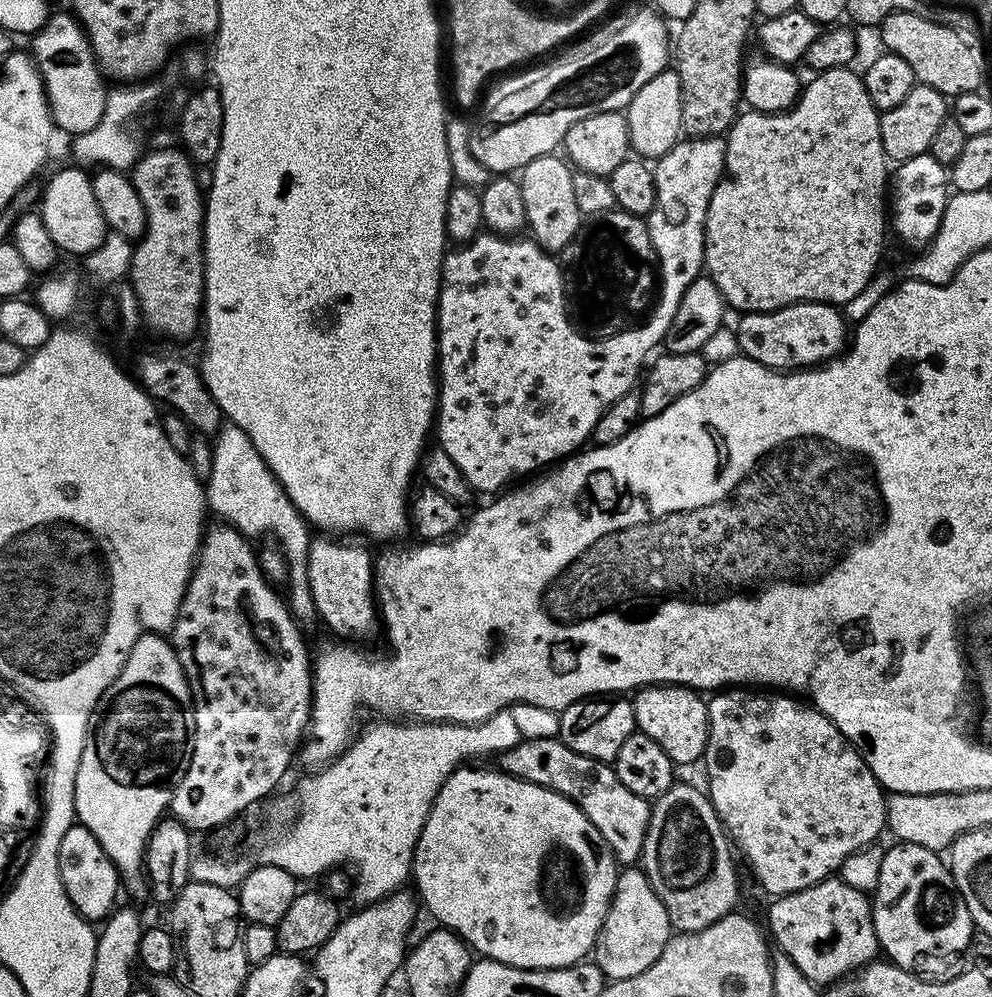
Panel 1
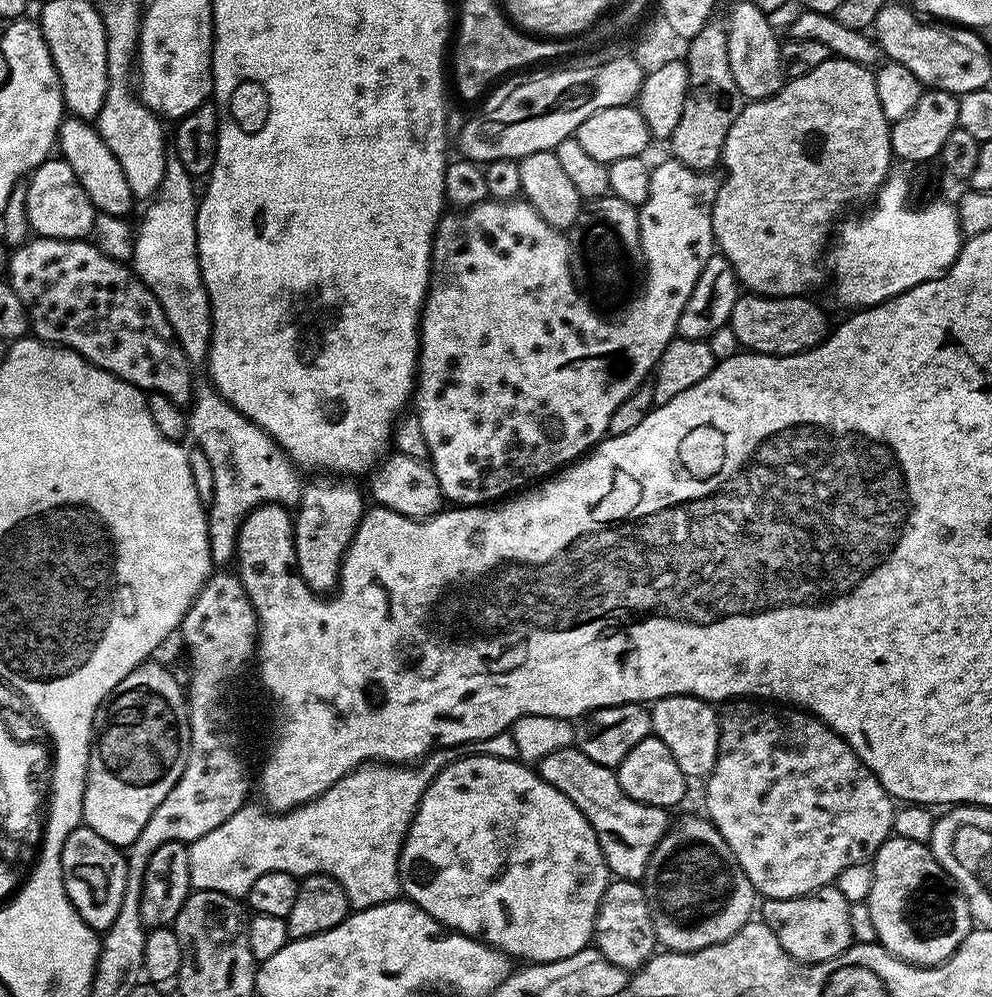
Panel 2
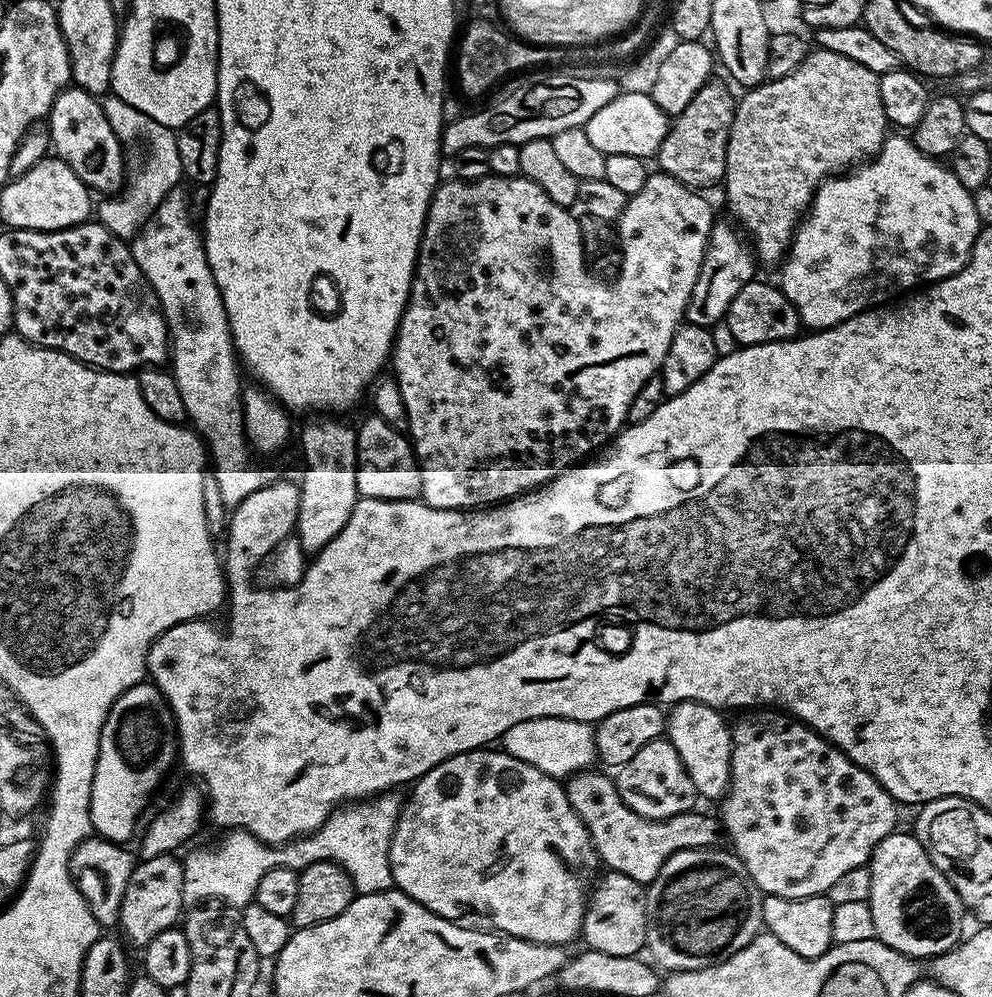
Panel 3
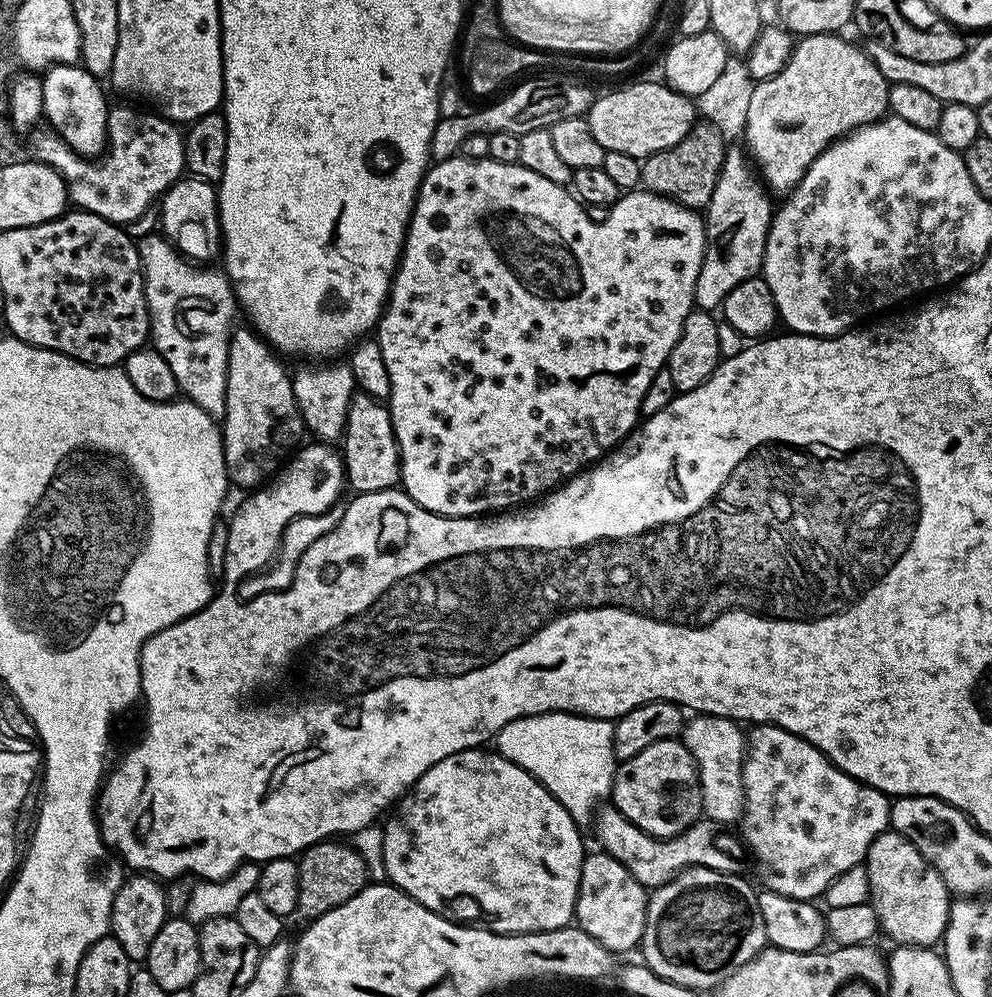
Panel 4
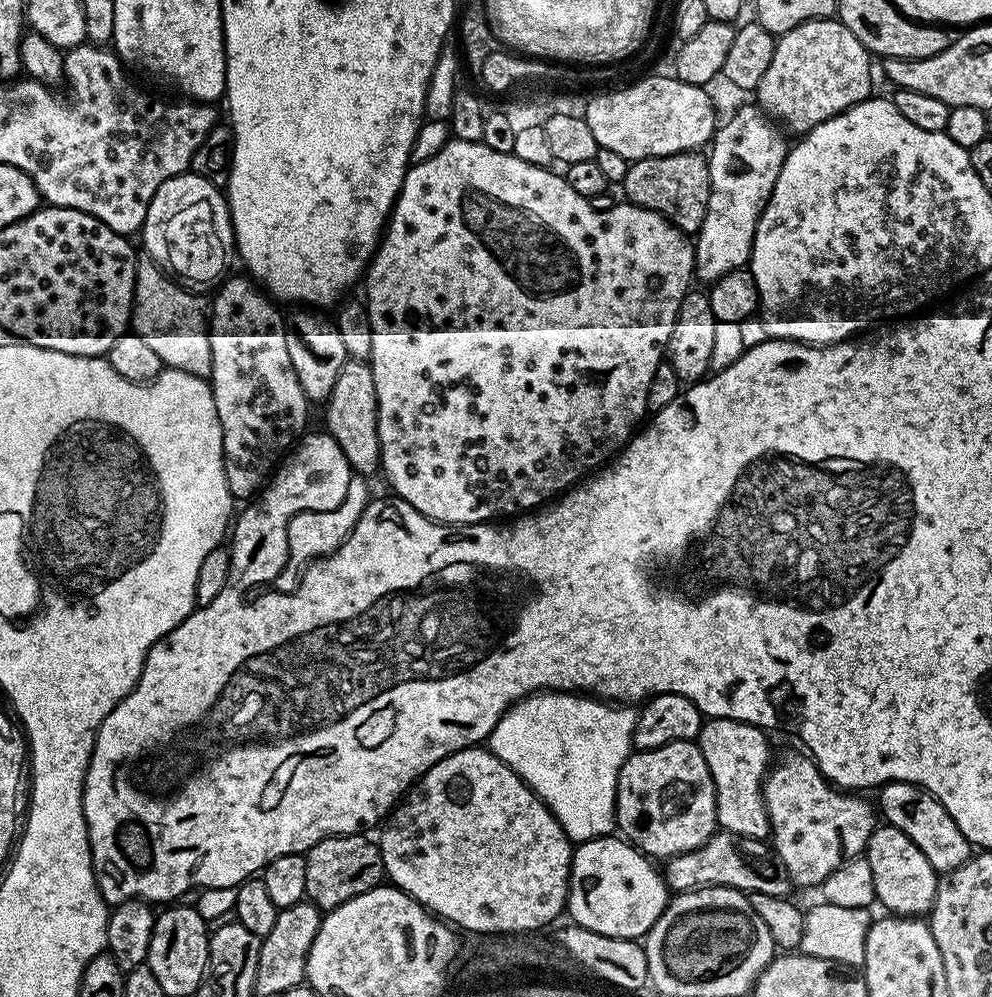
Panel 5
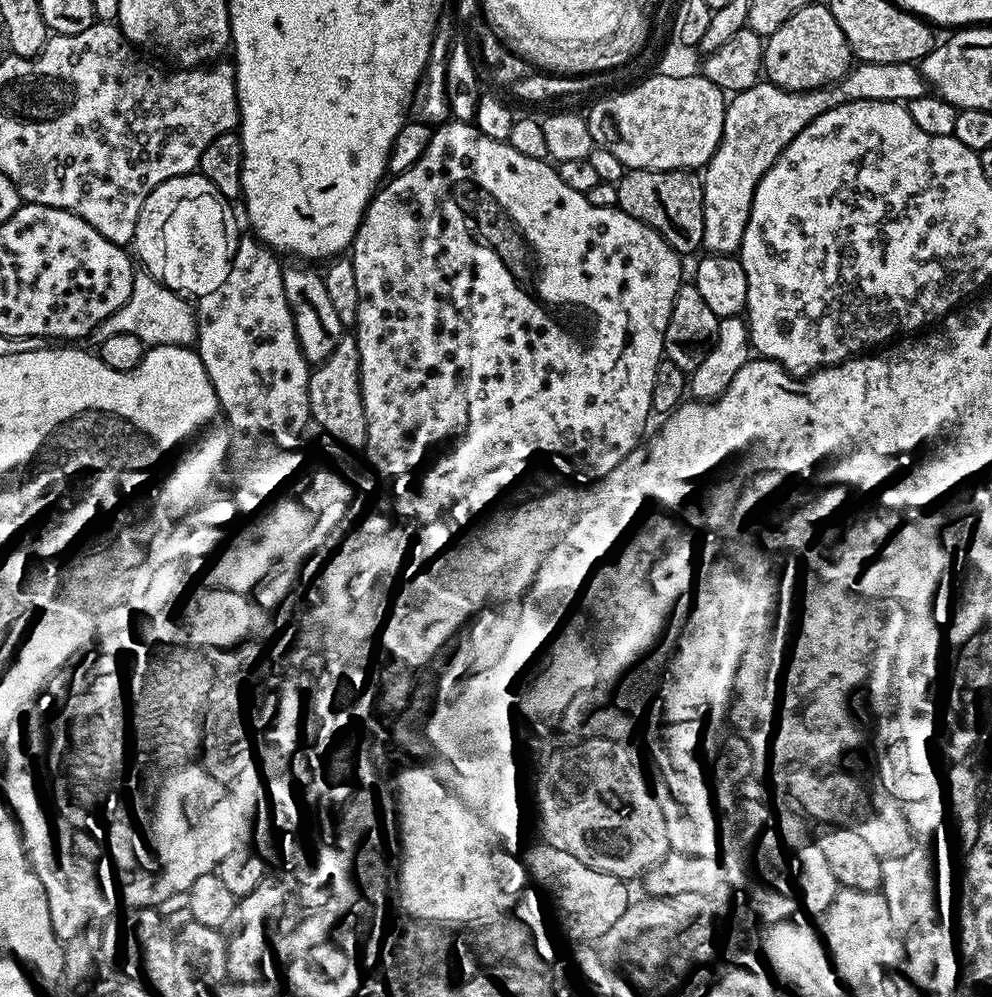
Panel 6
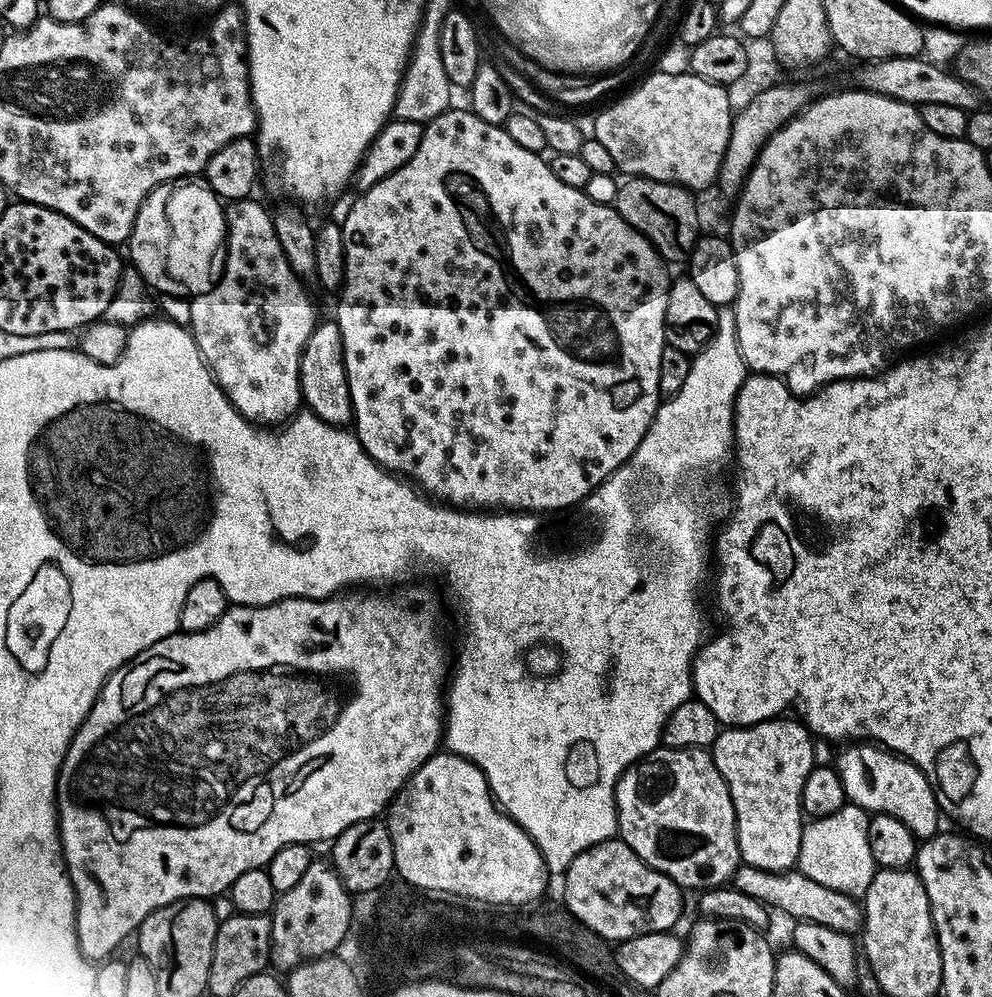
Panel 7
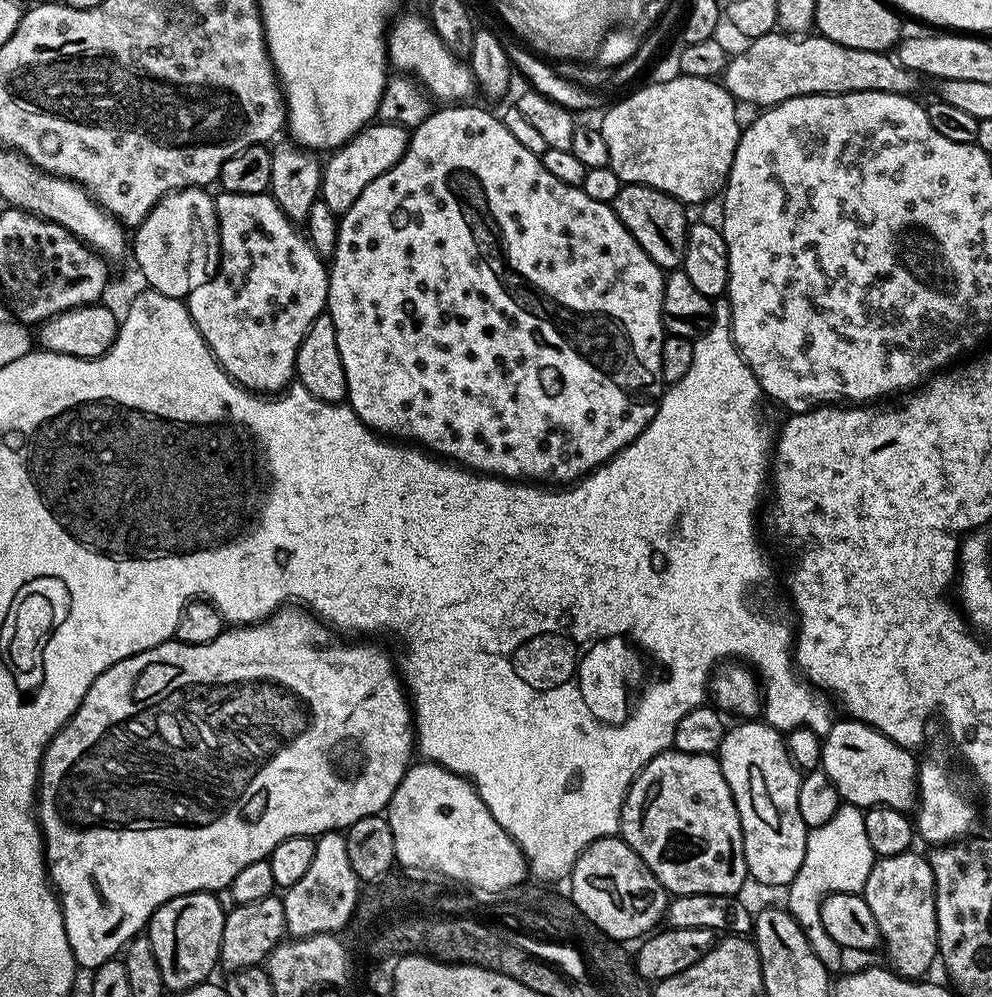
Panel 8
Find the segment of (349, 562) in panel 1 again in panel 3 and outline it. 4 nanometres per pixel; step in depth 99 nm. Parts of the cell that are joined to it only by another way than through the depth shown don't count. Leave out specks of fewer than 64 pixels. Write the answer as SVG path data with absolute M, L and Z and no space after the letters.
M316 414L304 424L300 432L300 448L308 469L304 481L299 481L300 505L294 536L306 554L315 554L350 522L357 502L356 495L356 428L343 424L343 419L332 414Z

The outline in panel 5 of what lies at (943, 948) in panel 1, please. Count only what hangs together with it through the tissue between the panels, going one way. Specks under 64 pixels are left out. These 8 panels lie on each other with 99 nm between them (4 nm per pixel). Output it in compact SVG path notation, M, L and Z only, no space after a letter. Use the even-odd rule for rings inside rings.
M878 826L868 839L866 859L873 875L875 899L889 913L897 916L923 917L931 913L936 897L938 873L932 869L926 854L902 834L902 830L891 826ZM924 912L924 913L923 913Z

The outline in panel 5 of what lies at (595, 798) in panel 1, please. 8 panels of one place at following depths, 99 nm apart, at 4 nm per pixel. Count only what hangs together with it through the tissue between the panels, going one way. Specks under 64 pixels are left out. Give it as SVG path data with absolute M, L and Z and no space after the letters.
M717 830L701 848L681 856L673 856L667 861L668 869L663 869L664 883L673 893L687 892L690 888L703 888L709 884L736 888L745 894L761 892L771 896L789 895L790 880L784 865L770 851L764 840L750 840L735 836L733 832Z

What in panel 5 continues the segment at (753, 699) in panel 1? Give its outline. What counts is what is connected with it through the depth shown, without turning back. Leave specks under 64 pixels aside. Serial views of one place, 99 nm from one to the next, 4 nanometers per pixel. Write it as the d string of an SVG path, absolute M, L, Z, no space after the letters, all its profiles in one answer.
M811 755L784 756L780 761L769 767L768 775L764 777L764 805L768 811L768 826L770 829L770 844L784 865L784 871L790 877L791 883L800 888L812 888L823 885L847 861L857 859L867 849L868 839L878 827L878 812L863 800L863 795L849 794L837 790L825 780L820 768Z

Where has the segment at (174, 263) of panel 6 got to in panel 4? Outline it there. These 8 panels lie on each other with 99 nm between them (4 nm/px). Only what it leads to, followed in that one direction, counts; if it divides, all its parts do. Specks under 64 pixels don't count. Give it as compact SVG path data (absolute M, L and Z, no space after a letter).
M199 178L177 180L159 201L158 228L181 256L193 262L212 262L215 256L217 259L222 252L217 189L209 181Z

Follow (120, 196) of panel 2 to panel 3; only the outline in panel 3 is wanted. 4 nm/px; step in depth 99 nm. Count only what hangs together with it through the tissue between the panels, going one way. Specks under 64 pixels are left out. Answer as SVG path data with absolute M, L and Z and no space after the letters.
M75 86L63 88L58 98L54 98L46 125L51 137L51 151L59 160L66 162L66 166L70 166L70 170L74 170L74 174L78 174L78 178L82 178L82 182L93 193L112 194L125 183L124 148L111 130L97 97Z

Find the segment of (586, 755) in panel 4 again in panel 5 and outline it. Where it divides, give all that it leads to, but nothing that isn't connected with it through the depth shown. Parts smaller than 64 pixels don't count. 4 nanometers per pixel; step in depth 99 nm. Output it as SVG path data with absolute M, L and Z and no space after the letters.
M545 690L537 692L531 696L526 696L522 700L516 701L504 717L494 726L492 735L488 737L486 744L490 751L498 757L504 764L509 764L518 773L525 784L543 800L546 805L556 815L556 821L564 827L564 832L568 839L573 842L583 842L592 840L595 836L609 835L616 828L616 783L618 774L622 766L627 762L630 753L633 751L632 731L636 725L636 712L628 709L628 706L613 706L600 698L593 698L588 694L573 694L559 690Z

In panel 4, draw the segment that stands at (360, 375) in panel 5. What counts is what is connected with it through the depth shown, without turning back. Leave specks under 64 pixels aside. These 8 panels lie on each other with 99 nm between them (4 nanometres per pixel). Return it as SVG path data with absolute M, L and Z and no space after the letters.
M353 395L346 414L346 426L342 437L342 457L347 487L353 493L377 492L400 484L400 451L394 438L394 426L387 403L372 396Z

